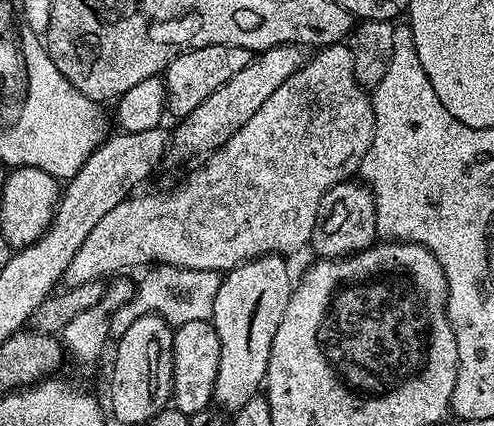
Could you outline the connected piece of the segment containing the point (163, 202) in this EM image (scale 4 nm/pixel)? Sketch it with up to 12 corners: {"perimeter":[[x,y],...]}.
{"perimeter":[[338,44],[170,194],[115,204],[60,285],[312,243],[373,100]]}

